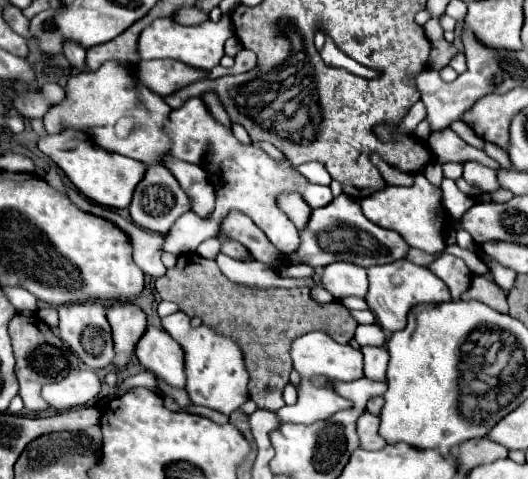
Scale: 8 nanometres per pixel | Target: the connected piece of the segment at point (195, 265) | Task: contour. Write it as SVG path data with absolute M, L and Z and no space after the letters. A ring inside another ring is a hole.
M197 252L181 254L177 264L169 268L157 282L155 288L163 300L175 302L187 316L201 318L203 324L215 326L219 332L231 336L239 342L247 372L251 376L249 396L259 408L279 410L285 406L283 388L289 384L289 374L293 370L289 346L293 338L305 332L321 330L327 332L335 342L347 344L357 328L347 308L337 302L319 304L311 298L311 290L303 288L269 288L257 290L231 282L217 266L215 260L201 258Z

